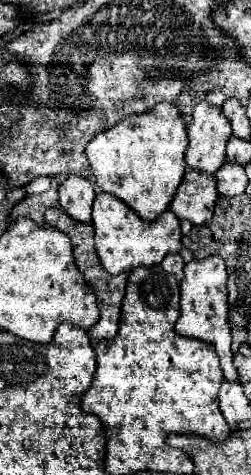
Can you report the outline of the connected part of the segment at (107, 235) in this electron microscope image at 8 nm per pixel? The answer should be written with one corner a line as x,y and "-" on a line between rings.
100,192
94,198
94,240
96,240
96,252
100,256
102,266
110,274
120,274
124,270
134,270
136,266
154,266
160,264
162,258
170,252
180,252
182,248
182,232
180,232
180,220
172,210
166,210
156,218
154,222
148,222
140,218
132,208
128,208
124,202
120,202
116,196

